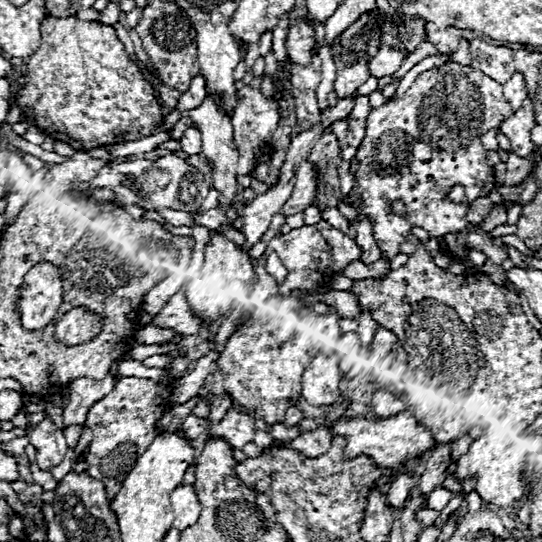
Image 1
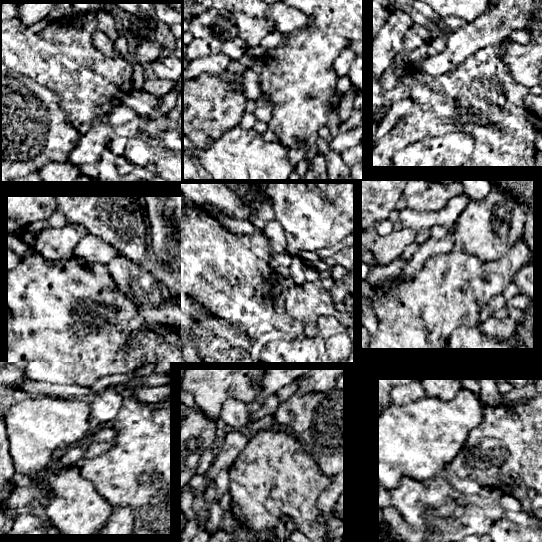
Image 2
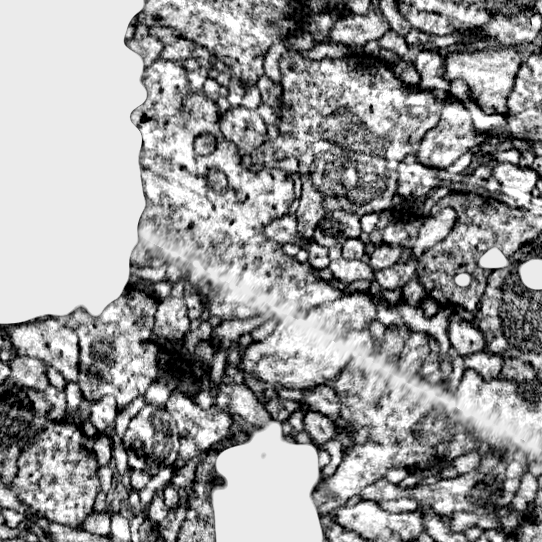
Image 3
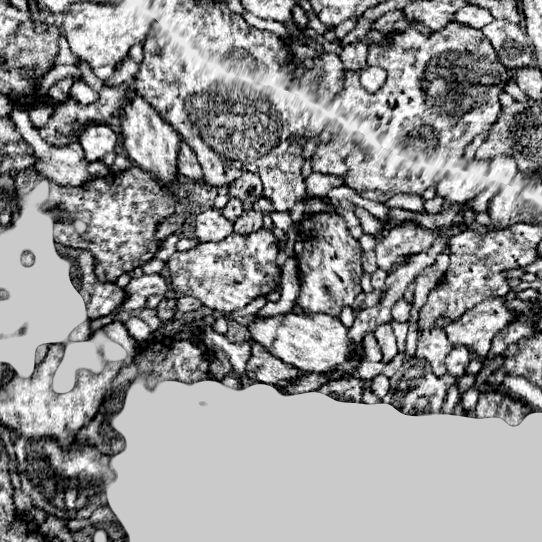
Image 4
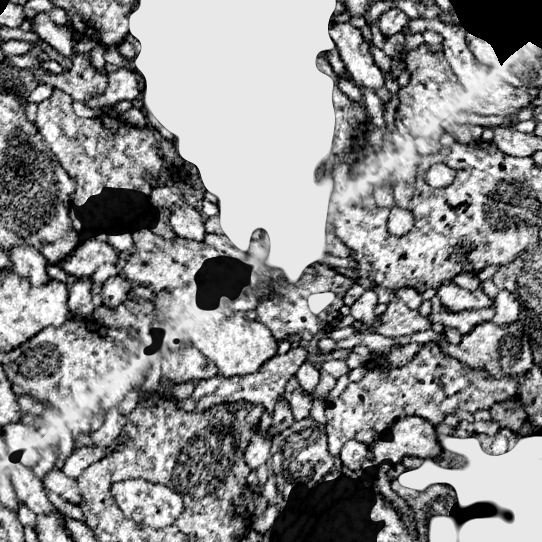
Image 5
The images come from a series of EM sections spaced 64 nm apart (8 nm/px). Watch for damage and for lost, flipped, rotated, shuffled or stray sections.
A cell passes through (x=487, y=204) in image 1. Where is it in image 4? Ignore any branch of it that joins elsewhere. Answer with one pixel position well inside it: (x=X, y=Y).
(x=354, y=57)

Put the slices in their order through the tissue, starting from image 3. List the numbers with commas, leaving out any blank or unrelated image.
3, 2, 5, 4, 1

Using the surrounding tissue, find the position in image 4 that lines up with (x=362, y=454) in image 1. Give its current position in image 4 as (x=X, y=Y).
(x=153, y=183)

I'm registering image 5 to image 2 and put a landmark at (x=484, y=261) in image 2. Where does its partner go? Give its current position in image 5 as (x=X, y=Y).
(x=474, y=383)

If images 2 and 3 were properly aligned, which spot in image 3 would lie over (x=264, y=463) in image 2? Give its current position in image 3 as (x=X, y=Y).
(x=67, y=462)

